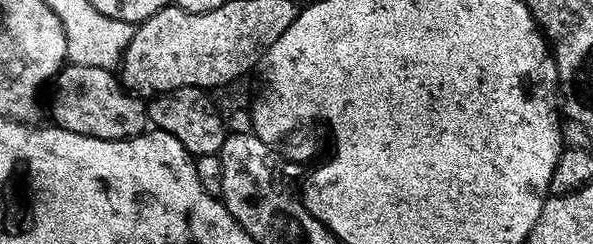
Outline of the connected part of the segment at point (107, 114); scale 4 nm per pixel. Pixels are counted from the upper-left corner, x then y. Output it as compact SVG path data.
M71 66L58 77L58 84L59 89L55 92L55 114L59 118L58 123L70 132L102 140L127 140L130 136L140 136L143 132L148 131L148 101L136 89L127 87L112 69Z

